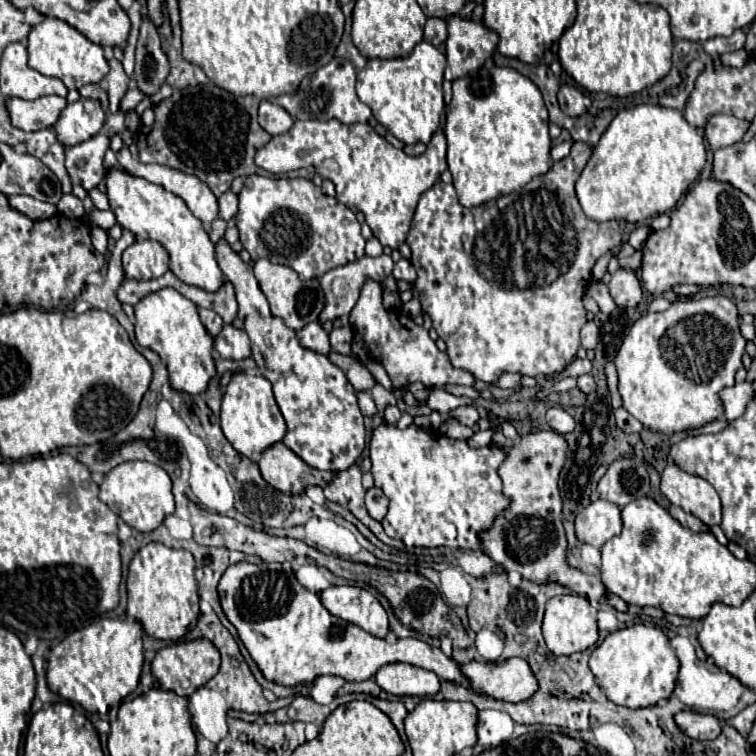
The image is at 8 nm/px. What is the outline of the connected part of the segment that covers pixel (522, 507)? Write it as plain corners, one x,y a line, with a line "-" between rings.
532,431
508,449
498,475
502,479
502,495
510,499
510,505
496,515
490,529
480,531
480,547
504,571
518,571
524,579
538,585
558,583
598,601
606,593
600,577
574,569
566,559
568,541
562,525
562,497
558,489
566,453
568,441
556,431

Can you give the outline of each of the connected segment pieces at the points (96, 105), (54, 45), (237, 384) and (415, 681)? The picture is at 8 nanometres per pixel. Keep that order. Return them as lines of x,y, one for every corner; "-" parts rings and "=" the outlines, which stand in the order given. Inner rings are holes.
80,97
76,103
70,103
54,125
54,131
60,135
60,141
66,147
82,143
92,135
98,135
106,123
106,115
100,101
=
46,17
40,25
32,27
28,35
28,65
42,75
62,79
68,89
80,89
82,85
100,83
100,79
108,73
108,63
104,59
102,47
86,39
68,23
52,17
=
248,373
232,375
232,379
224,391
224,397
222,397
220,421
222,421
222,431
224,431
226,439
230,441
230,445
246,457
260,455
270,445
282,441
282,437
286,433
284,417
272,395
272,385
268,379
264,379
260,375
248,375
=
390,663
378,669
374,675
376,683
390,695
414,695
414,697
430,697
440,689
440,679
436,673
414,667
408,663

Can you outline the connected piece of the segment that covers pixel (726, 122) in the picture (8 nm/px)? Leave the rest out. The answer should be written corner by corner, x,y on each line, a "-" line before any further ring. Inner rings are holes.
712,115
704,127
704,133
710,147
720,149
742,141
748,127
750,127
750,121
746,119
738,119
734,115

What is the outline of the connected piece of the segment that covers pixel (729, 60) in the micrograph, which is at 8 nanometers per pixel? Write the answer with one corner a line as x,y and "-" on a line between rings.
734,51
734,53
720,55
720,63
724,67
736,67
736,69
744,67
748,63
748,59
750,59
750,53
748,51

